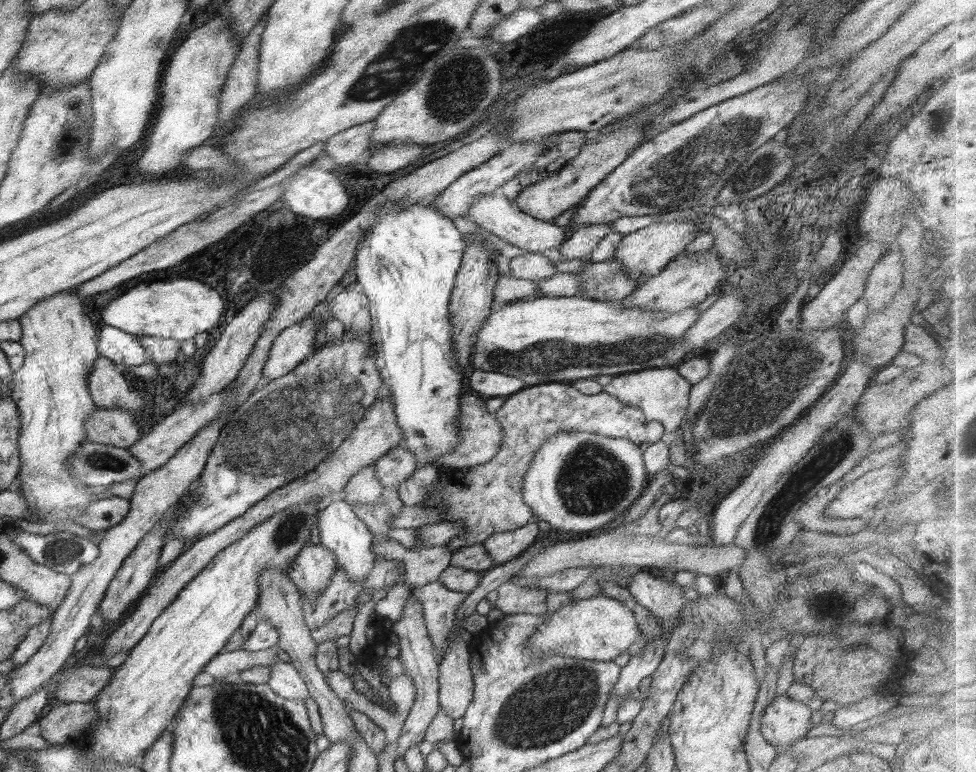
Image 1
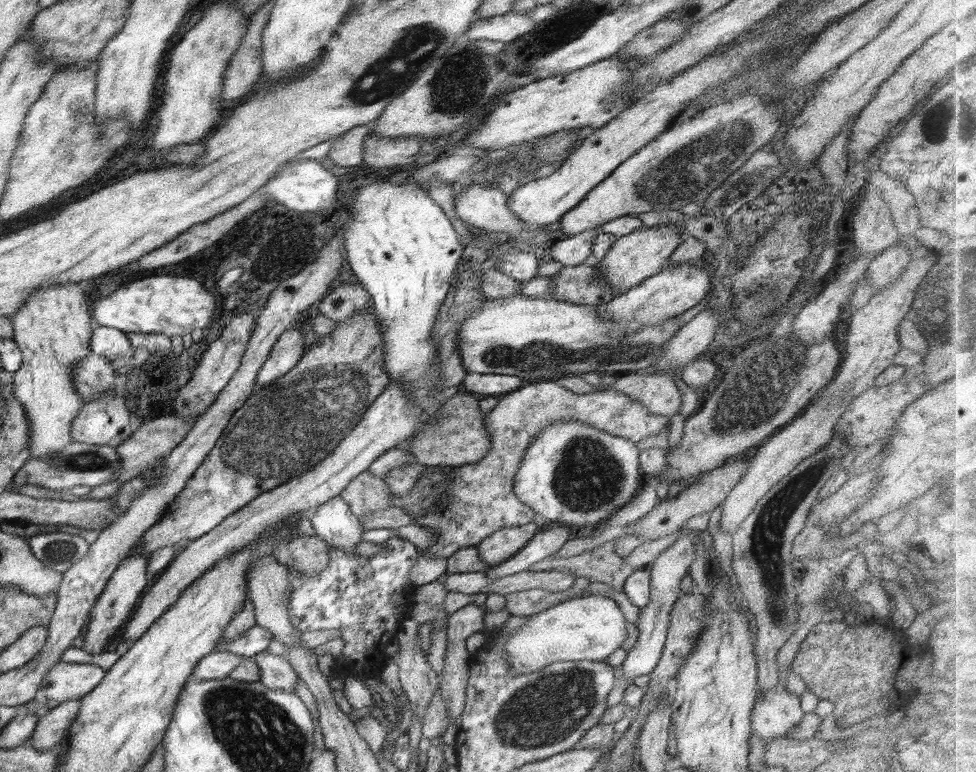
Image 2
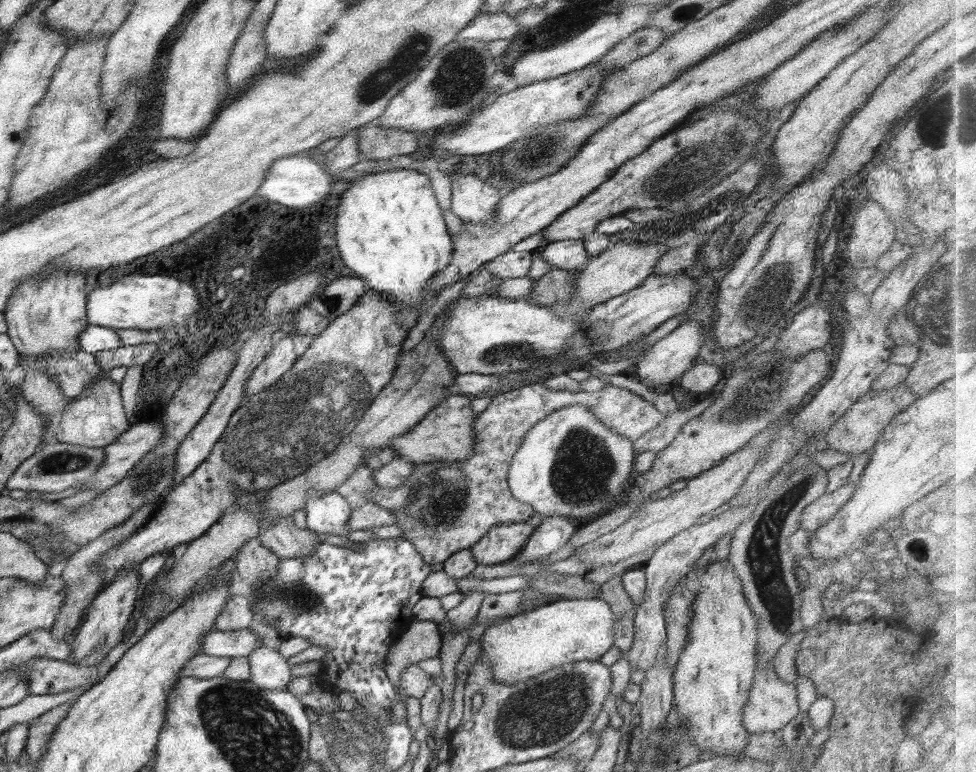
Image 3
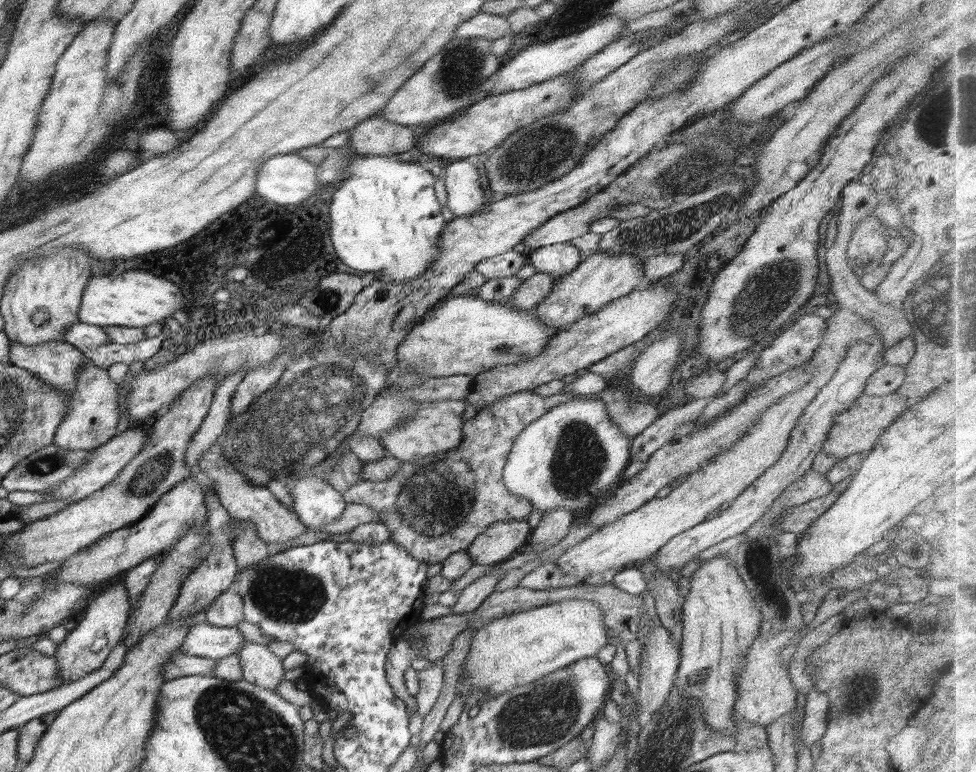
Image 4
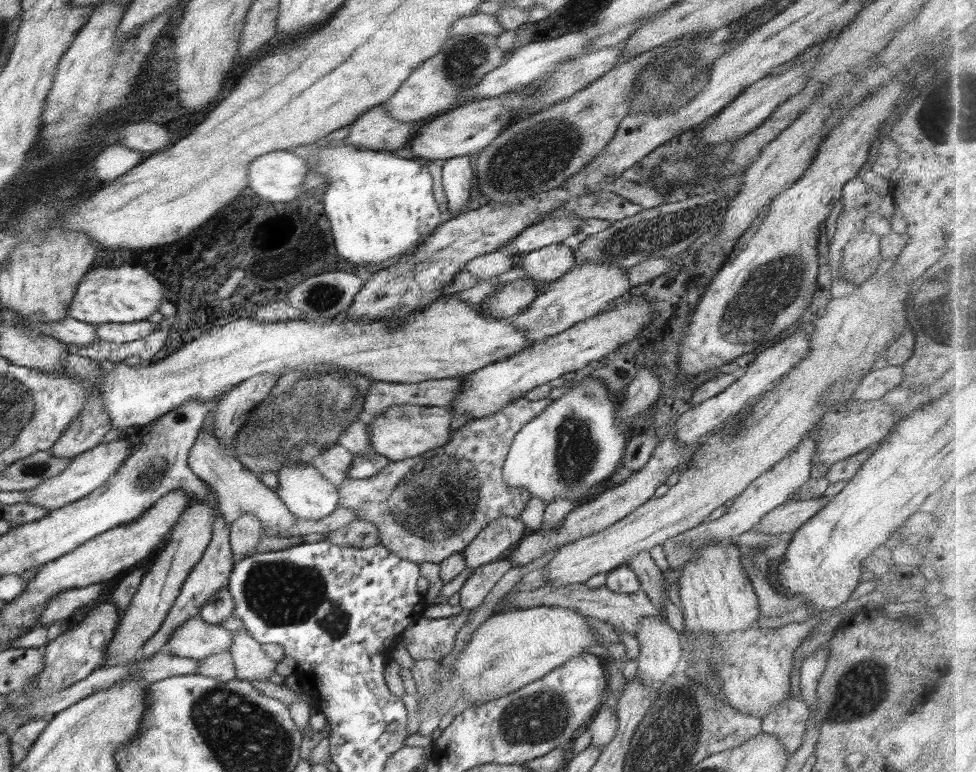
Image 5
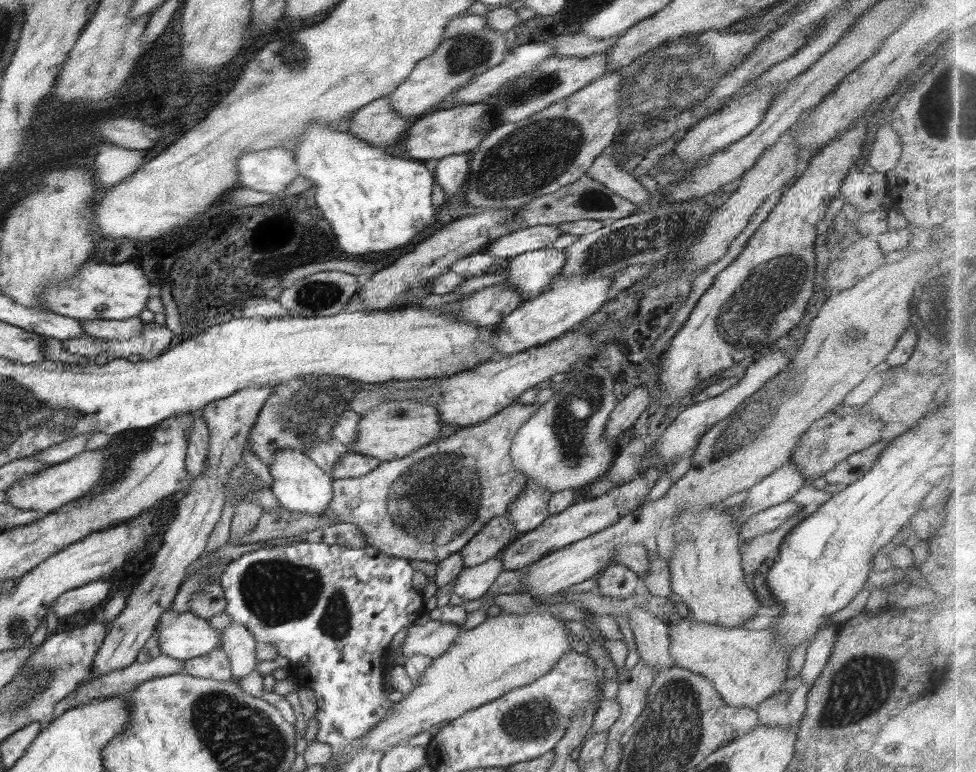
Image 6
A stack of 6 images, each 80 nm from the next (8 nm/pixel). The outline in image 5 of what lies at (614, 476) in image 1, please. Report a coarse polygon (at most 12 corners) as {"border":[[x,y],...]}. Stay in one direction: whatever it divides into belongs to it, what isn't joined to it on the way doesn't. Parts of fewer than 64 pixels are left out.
{"border":[[592,377],[516,434],[510,487],[596,500],[631,437]]}

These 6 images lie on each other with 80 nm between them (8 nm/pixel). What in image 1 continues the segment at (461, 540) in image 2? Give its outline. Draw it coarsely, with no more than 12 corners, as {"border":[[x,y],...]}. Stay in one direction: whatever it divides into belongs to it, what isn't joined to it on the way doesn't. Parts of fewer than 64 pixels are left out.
{"border":[[527,386],[495,412],[496,456],[450,470],[422,509],[455,553],[536,518],[524,478],[554,434],[655,444],[663,424],[603,390]]}

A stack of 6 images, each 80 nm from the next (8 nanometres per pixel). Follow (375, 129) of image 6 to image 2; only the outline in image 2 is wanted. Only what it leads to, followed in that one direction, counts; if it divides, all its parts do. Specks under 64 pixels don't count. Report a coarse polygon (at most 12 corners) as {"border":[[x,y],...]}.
{"border":[[420,137],[364,139],[363,164],[401,164],[420,150]]}

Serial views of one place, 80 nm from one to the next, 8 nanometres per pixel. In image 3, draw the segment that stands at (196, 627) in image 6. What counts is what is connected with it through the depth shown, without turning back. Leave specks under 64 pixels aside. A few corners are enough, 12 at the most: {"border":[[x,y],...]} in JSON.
{"border":[[249,627],[210,629],[201,652],[248,657],[260,645]]}

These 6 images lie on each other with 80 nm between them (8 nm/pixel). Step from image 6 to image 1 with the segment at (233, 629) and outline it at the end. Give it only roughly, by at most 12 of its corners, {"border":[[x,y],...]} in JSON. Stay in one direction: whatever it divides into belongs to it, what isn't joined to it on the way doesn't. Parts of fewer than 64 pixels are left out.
{"border":[[276,659],[267,684],[282,698],[310,697],[291,662]]}

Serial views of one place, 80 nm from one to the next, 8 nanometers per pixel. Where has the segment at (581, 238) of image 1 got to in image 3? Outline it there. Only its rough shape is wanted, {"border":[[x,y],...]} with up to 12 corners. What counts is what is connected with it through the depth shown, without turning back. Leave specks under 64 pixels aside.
{"border":[[580,239],[539,251],[551,269],[581,269],[590,257]]}

